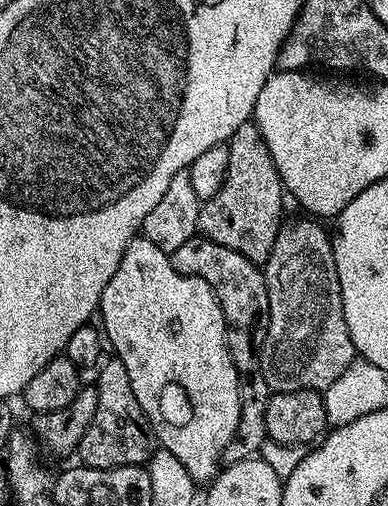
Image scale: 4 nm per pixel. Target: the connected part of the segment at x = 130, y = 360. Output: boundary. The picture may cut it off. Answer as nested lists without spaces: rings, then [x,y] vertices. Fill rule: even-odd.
[[[137,236],[133,238],[131,244],[126,248],[126,252],[118,264],[118,272],[114,272],[114,276],[110,276],[110,284],[106,284],[106,288],[102,292],[98,307],[99,318],[103,337],[106,339],[107,345],[108,342],[112,345],[111,353],[115,357],[120,358],[122,364],[126,364],[126,373],[130,376],[130,388],[134,388],[134,396],[138,396],[138,404],[142,404],[142,412],[148,418],[148,424],[152,428],[155,441],[174,455],[175,459],[193,477],[195,483],[211,483],[212,479],[216,477],[221,469],[224,449],[228,447],[230,440],[234,440],[236,429],[240,423],[240,387],[242,385],[242,376],[236,370],[234,360],[228,351],[228,325],[224,319],[220,302],[216,298],[215,292],[210,288],[210,284],[206,284],[206,280],[202,280],[197,274],[178,272],[174,268],[169,254],[162,252],[162,248],[150,244],[148,238]]]

